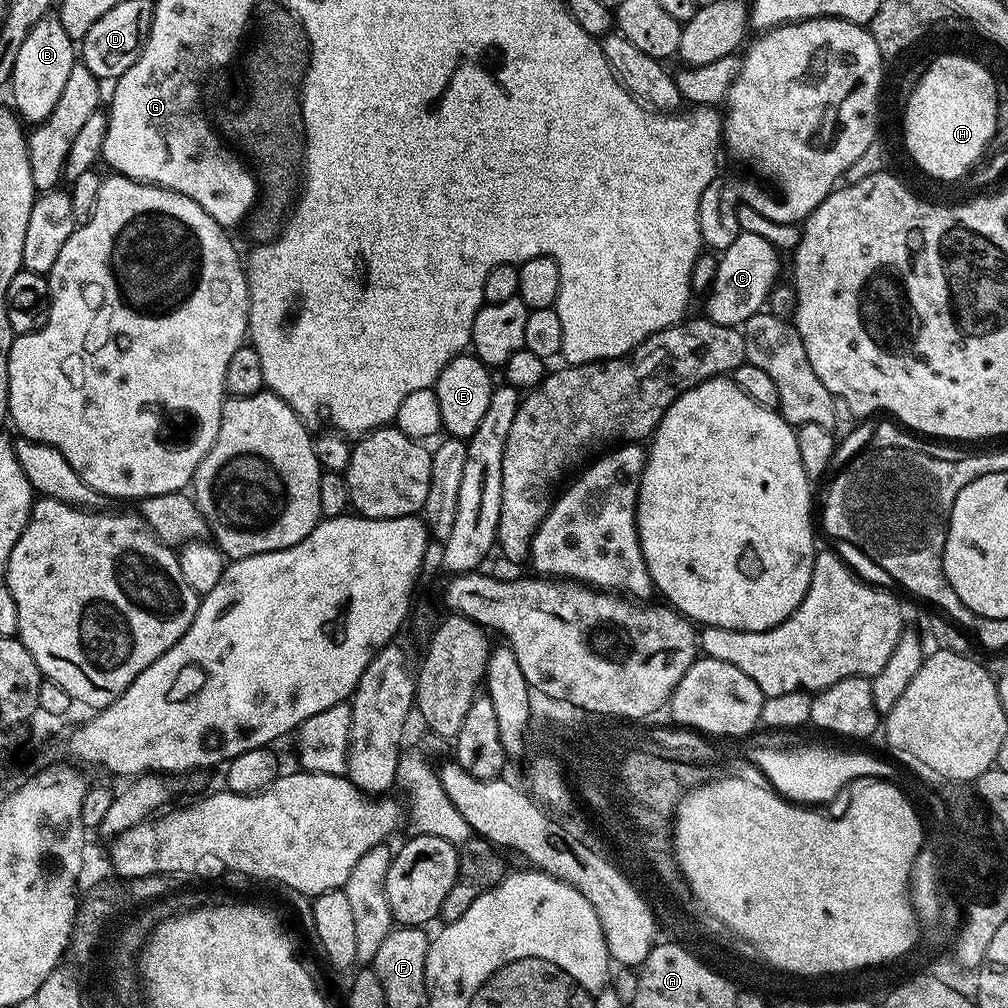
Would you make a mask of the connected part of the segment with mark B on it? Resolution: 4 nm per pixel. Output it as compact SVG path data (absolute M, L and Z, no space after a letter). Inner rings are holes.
M59 15L44 16L34 26L34 30L26 34L26 42L22 42L18 58L14 58L10 89L12 88L12 100L16 103L15 111L29 125L35 126L50 118L54 106L58 106L58 98L62 98L62 90L66 90L70 70L74 70L77 62L77 45L70 38L70 34L66 34Z

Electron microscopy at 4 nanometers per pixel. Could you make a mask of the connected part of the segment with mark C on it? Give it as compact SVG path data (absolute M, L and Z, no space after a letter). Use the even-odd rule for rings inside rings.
M740 231L727 250L719 253L714 282L703 297L703 315L716 324L734 328L745 324L754 314L765 311L768 297L779 281L776 279L780 276L780 256L766 238Z

